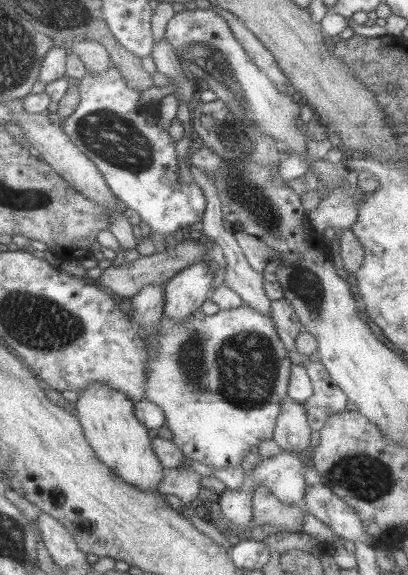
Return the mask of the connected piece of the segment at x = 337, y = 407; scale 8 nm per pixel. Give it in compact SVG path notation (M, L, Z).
M321 361L307 362L307 375L313 386L313 395L302 404L307 412L307 423L320 432L334 414L345 411L349 398L330 378Z

